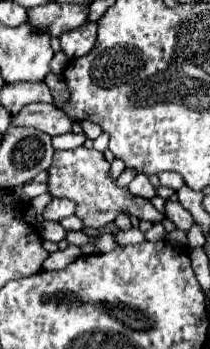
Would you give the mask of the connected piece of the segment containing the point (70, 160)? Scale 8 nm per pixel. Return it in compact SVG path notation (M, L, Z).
M77 147L71 151L55 151L53 163L49 167L47 191L51 193L51 197L75 201L75 215L89 229L101 229L103 225L111 223L119 213L135 215L141 221L153 221L153 223L163 221L163 215L153 207L149 199L135 197L127 189L117 187L113 179L109 179L109 163L105 161L103 153L95 149Z

